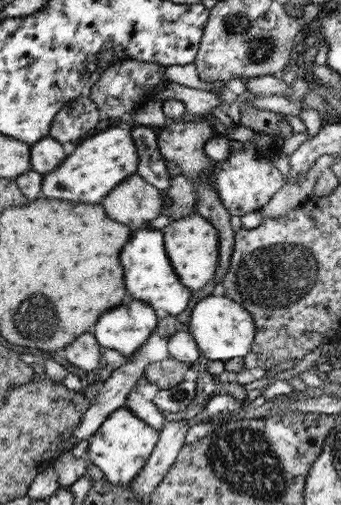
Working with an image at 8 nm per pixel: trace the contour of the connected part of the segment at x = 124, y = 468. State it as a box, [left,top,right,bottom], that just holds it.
[87,408,159,485]

